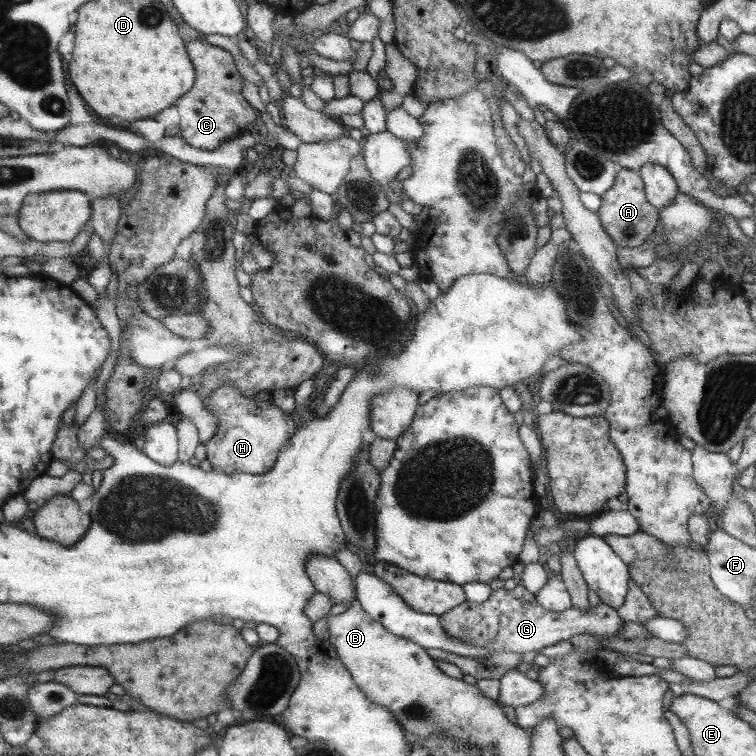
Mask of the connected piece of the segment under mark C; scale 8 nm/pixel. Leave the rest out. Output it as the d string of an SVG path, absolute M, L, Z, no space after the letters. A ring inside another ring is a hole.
M199 39L188 40L187 54L195 67L195 84L175 102L179 115L179 134L197 150L216 150L225 141L237 138L257 118L253 108L241 98L241 78L231 64L232 57L224 49Z

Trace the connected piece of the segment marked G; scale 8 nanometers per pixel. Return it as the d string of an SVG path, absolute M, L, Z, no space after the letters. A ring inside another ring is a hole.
M523 586L511 590L499 588L490 592L485 602L463 601L454 609L438 616L439 624L450 638L456 638L464 644L477 648L486 648L488 652L514 652L523 654L531 650L541 650L545 646L568 640L574 635L591 634L597 636L616 636L624 625L617 610L600 603L589 610L568 608L561 612L547 610L539 606L531 591Z

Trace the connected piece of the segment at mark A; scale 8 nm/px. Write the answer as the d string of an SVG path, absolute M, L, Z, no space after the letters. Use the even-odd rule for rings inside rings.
M617 169L613 186L610 186L601 196L598 211L606 233L616 247L637 248L645 236L649 236L657 226L657 210L650 205L645 195L645 186L635 172L627 169Z

